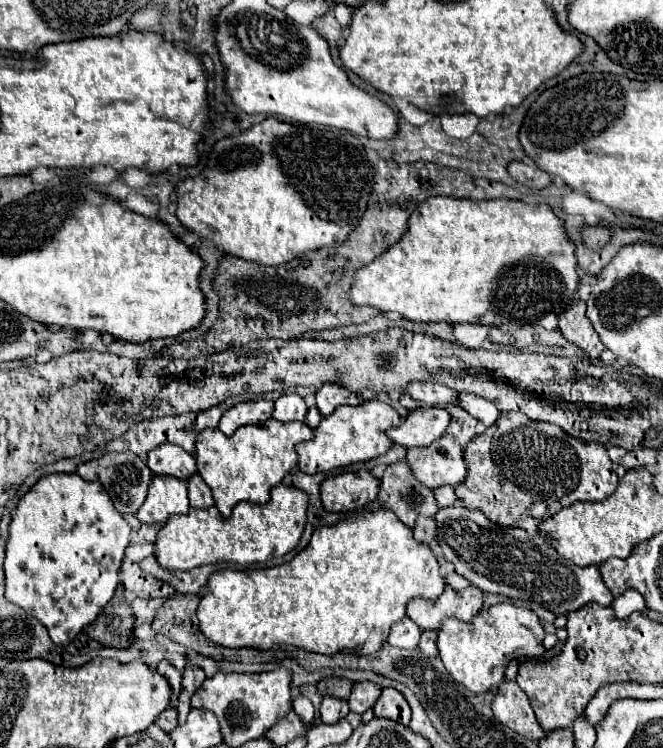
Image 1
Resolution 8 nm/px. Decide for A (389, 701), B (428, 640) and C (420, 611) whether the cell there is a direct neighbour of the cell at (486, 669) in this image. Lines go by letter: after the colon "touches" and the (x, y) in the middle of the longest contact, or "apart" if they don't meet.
A: apart
B: touches (436, 644)
C: touches (459, 619)

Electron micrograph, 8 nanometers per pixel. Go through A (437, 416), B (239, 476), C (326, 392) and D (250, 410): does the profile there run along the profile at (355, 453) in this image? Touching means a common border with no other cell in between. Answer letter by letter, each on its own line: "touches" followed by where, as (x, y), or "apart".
A: touches (390, 428)
B: touches (298, 444)
C: touches (336, 408)
D: apart

